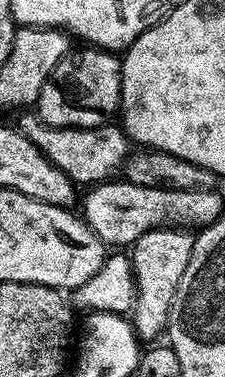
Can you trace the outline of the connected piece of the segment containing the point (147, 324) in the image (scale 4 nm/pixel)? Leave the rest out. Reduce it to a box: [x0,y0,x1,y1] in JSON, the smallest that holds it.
[129,227,195,343]

